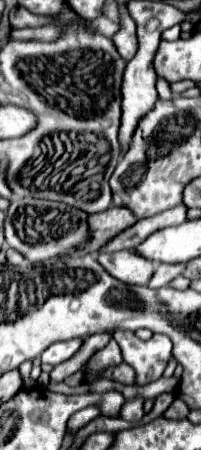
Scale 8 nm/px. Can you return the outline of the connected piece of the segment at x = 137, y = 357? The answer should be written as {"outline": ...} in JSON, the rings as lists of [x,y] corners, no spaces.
{"outline":[[[116,331],[114,339],[122,349],[124,361],[136,371],[136,385],[148,385],[162,377],[168,357],[172,355],[168,335],[156,333],[148,341],[142,341],[134,331]]]}

